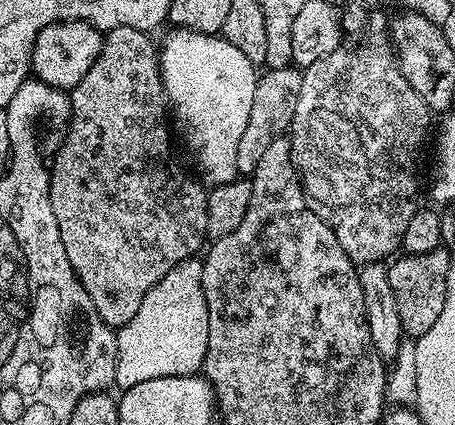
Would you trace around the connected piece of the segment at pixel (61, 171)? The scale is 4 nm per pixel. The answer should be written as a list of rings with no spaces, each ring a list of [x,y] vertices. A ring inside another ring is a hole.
[[[112,28],[105,31],[100,56],[88,68],[84,75],[84,80],[76,84],[74,89],[69,91],[70,113],[68,115],[68,125],[65,127],[64,135],[66,139],[62,142],[62,147],[57,150],[52,158],[50,166],[50,199],[52,200],[52,212],[56,215],[56,228],[60,228],[60,240],[64,244],[64,252],[68,252],[68,264],[72,264],[74,274],[82,282],[82,287],[88,296],[92,296],[92,304],[96,304],[96,312],[100,312],[100,320],[104,320],[107,326],[111,328],[121,328],[136,316],[136,311],[140,309],[140,304],[144,304],[144,296],[172,268],[176,268],[181,262],[195,257],[207,245],[208,235],[208,204],[206,203],[207,191],[202,190],[201,181],[193,182],[180,167],[174,163],[174,150],[170,147],[170,134],[172,138],[172,126],[168,121],[168,103],[166,100],[166,89],[162,83],[162,69],[158,63],[160,53],[156,42],[153,42],[151,35],[145,30],[128,28]]]

